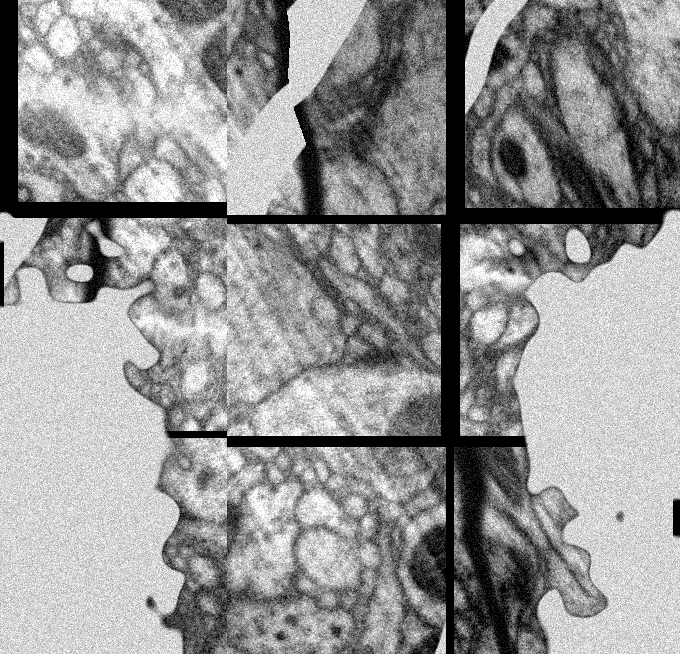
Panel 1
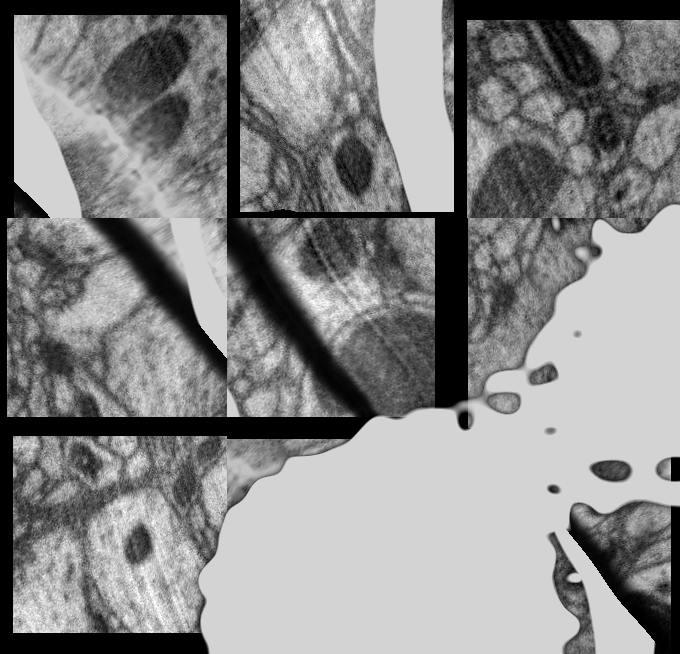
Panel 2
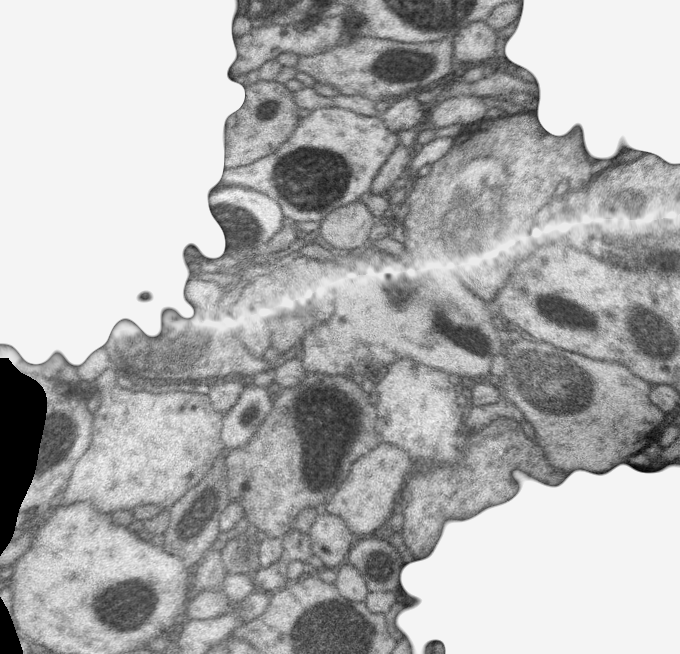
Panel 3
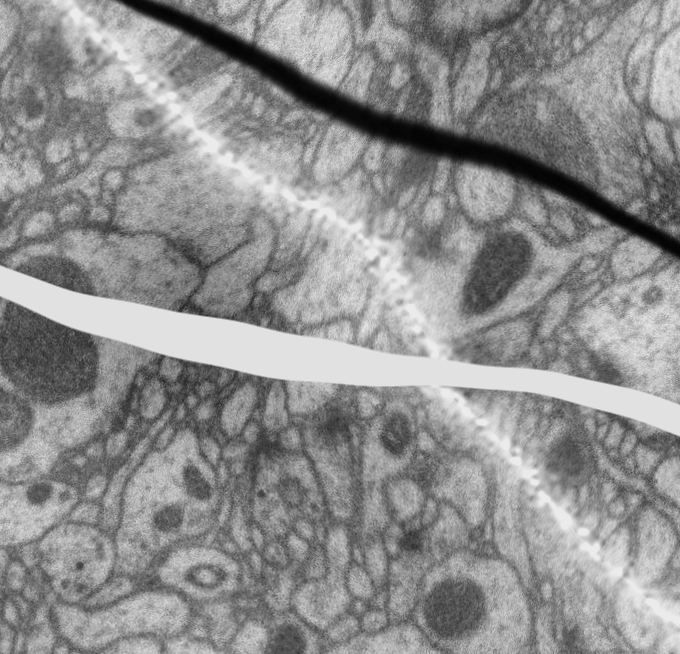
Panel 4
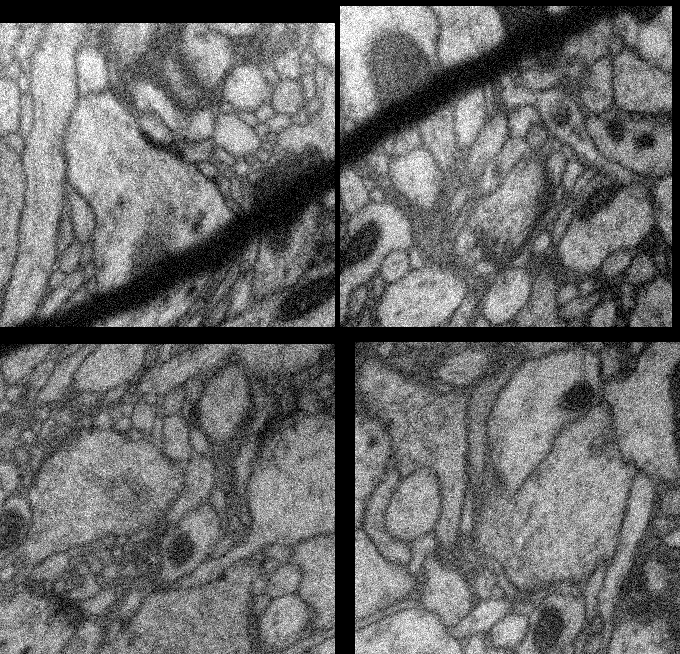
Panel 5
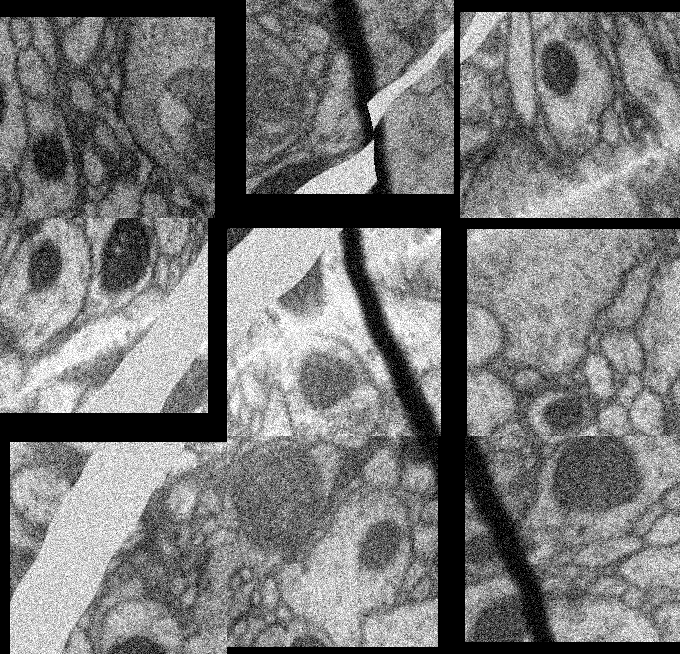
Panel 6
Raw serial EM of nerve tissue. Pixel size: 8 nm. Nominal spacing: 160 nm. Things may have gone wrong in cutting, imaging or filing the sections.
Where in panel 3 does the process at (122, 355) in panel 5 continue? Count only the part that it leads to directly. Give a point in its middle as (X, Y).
(348, 229)

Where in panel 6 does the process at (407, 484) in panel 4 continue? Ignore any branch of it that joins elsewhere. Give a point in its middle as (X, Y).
(381, 469)

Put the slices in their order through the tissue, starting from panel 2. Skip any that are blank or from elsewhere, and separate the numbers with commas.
2, 3, 6, 1, 4, 5

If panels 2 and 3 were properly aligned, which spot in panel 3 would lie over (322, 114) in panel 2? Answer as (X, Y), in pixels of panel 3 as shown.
(108, 440)

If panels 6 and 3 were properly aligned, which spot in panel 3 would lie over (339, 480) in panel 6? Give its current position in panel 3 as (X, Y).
(206, 376)

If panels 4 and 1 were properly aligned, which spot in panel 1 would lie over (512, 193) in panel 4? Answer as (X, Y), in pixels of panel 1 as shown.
(435, 502)

